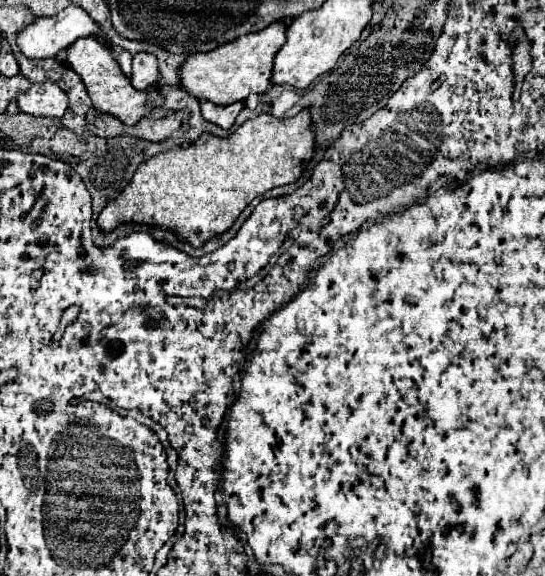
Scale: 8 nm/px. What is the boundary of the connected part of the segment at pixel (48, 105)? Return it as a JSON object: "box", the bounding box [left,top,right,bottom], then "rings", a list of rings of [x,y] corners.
{"box":[17,82,69,118],"rings":[[[51,82],[31,84],[27,92],[19,92],[17,104],[25,114],[61,118],[69,106],[69,96],[65,90],[59,90],[59,86]]]}

